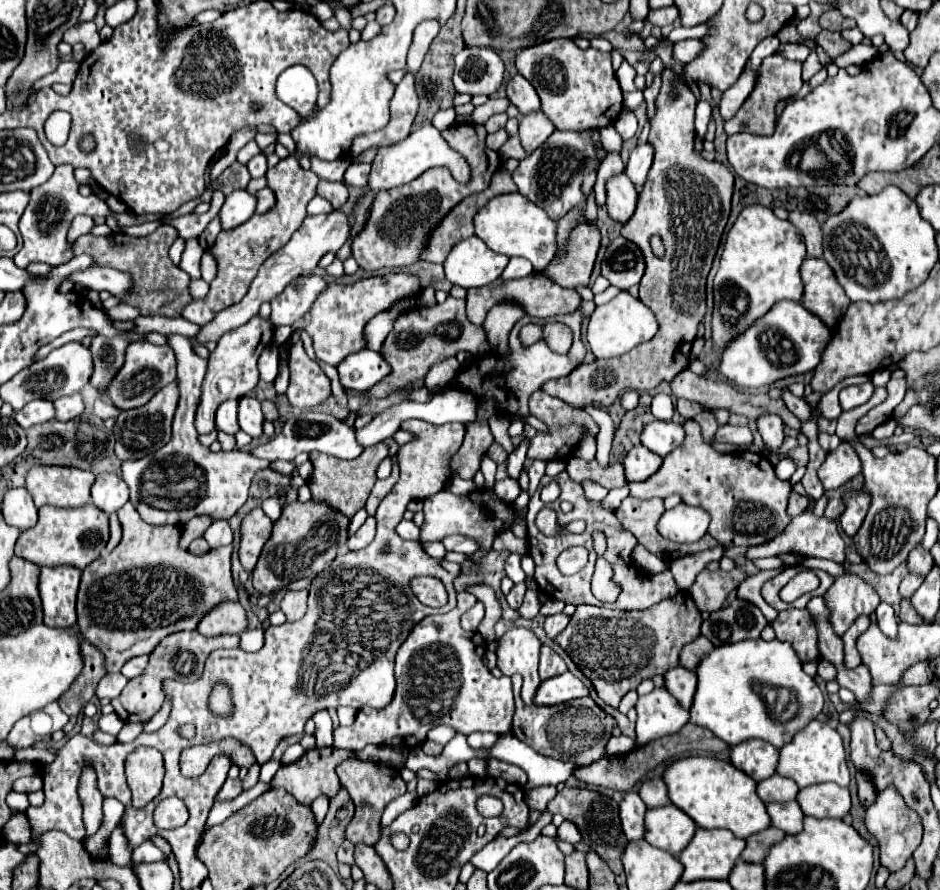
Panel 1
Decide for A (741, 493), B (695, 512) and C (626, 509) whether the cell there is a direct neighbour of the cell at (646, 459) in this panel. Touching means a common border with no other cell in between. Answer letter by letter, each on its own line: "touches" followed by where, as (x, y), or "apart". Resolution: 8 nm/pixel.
A: touches (650, 476)
B: apart
C: apart

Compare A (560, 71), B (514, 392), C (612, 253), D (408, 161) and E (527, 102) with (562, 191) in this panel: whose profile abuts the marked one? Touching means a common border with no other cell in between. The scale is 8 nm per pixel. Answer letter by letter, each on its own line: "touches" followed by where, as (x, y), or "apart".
A: touches (574, 130)
B: apart
C: apart
D: apart
E: apart

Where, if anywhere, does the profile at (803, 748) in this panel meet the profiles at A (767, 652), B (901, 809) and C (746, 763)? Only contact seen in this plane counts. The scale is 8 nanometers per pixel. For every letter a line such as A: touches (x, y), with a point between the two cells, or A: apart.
A: touches (799, 731)
B: apart
C: touches (779, 760)

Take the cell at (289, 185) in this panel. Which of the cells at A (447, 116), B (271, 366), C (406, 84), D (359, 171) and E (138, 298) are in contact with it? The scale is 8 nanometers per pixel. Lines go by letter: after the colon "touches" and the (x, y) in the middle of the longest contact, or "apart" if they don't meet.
A: apart
B: apart
C: apart
D: apart
E: touches (186, 306)

